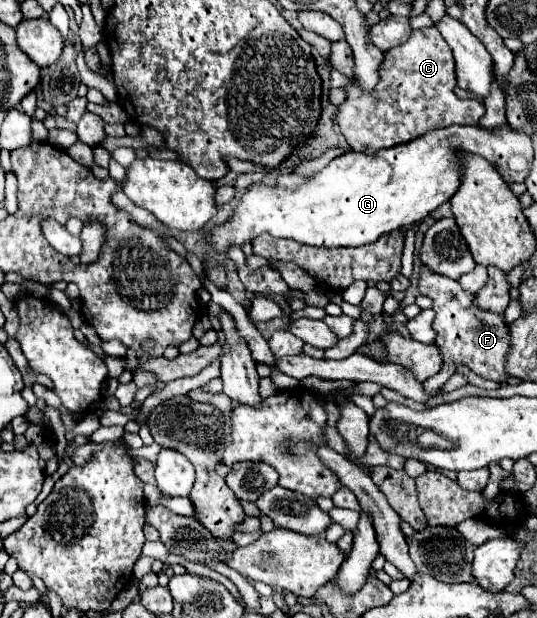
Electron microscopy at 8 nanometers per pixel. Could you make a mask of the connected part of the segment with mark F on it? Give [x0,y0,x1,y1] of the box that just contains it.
[418,267,510,395]

